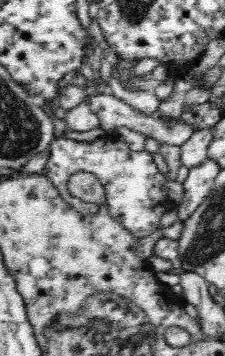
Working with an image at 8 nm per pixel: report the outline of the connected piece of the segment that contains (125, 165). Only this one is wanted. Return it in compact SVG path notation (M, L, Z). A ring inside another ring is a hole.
M111 137L96 142L80 142L68 138L55 138L49 144L49 157L45 164L45 176L59 190L61 197L76 211L83 215L98 215L106 208L108 215L128 230L137 239L146 239L159 229L159 222L168 213L167 194L164 186L168 178L160 173L154 165L152 153L148 151L131 151L126 144L116 142ZM88 173L94 175L106 192L106 202L100 206L85 202L73 196L68 189L68 182L74 174Z

